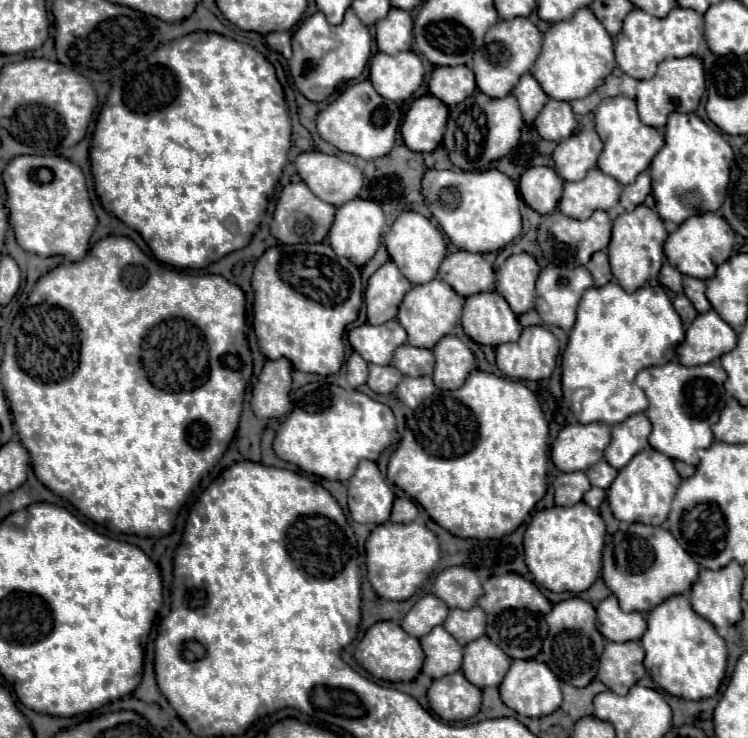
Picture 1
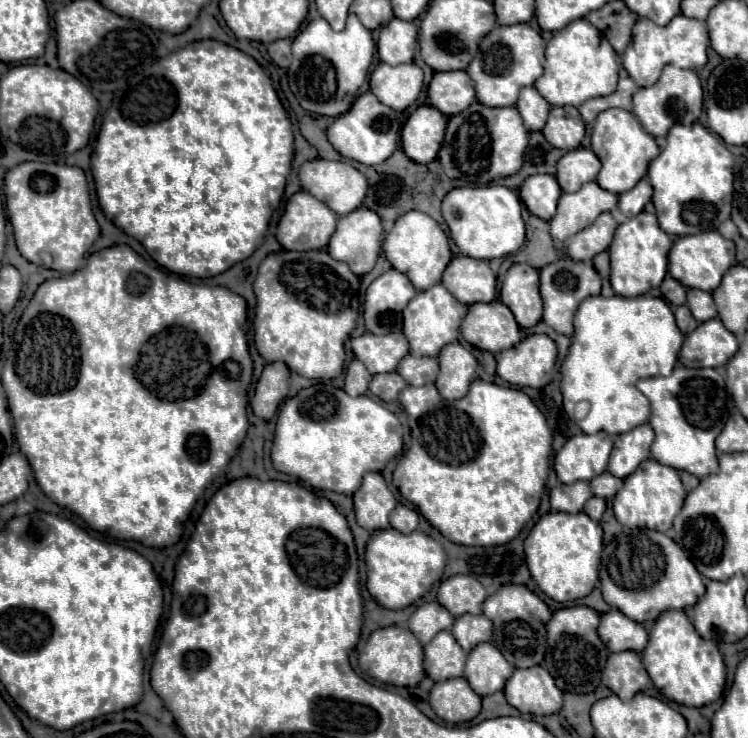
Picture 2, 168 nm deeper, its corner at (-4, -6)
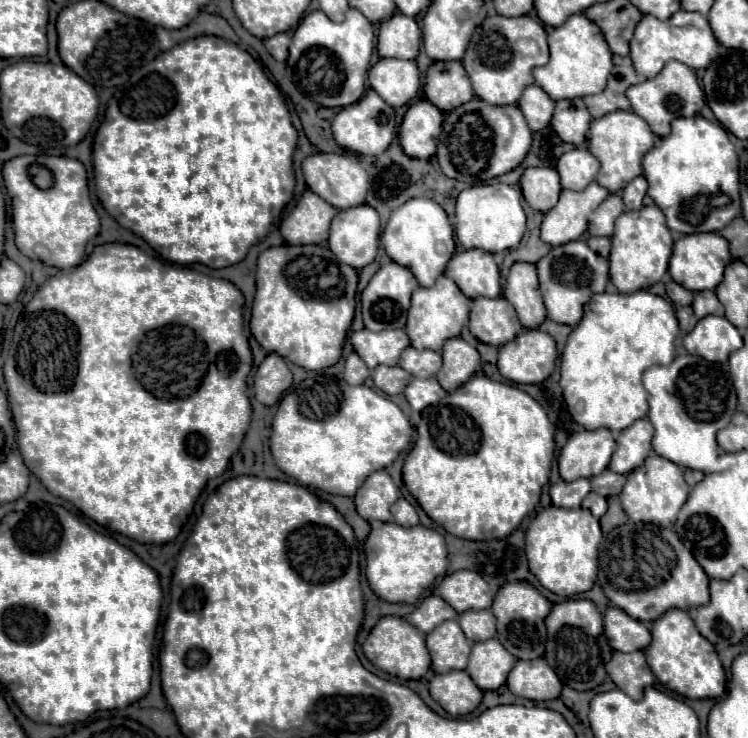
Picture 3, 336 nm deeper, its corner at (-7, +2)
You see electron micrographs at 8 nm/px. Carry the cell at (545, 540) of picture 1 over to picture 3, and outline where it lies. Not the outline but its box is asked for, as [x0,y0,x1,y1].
[526,506,603,598]

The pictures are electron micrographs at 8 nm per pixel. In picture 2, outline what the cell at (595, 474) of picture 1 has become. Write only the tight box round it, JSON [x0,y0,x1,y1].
[591,472,623,498]

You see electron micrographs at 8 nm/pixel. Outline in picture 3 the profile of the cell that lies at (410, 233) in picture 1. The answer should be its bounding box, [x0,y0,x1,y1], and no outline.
[380,198,454,288]

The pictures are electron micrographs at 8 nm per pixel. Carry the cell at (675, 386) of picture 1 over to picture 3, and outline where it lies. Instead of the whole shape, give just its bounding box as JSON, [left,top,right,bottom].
[644,356,732,474]

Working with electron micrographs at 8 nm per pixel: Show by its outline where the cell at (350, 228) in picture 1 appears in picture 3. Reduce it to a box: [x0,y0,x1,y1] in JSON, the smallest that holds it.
[328,204,380,270]

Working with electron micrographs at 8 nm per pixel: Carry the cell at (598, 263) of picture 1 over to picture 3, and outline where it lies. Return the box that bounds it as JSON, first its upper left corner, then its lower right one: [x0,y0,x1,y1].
[588,236,610,258]

